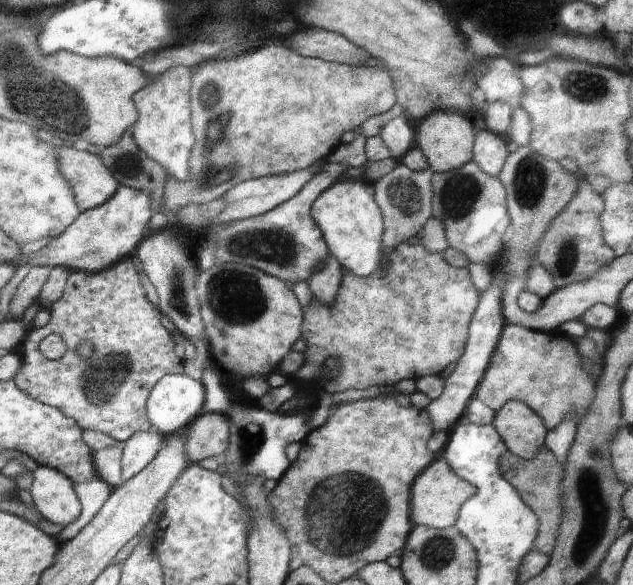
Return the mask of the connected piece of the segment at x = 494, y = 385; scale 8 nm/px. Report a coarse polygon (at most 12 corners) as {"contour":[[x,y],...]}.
{"contour":[[508,324],[476,397],[551,431],[596,399],[563,333]]}

